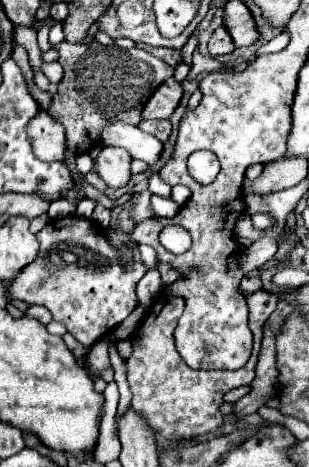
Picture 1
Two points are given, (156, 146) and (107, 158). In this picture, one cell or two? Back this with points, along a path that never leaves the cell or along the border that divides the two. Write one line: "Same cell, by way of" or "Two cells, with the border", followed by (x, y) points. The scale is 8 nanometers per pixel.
Two cells, with the border (103, 146), (123, 147), (124, 149), (126, 149), (126, 151), (128, 151), (128, 153), (130, 153), (133, 159)

